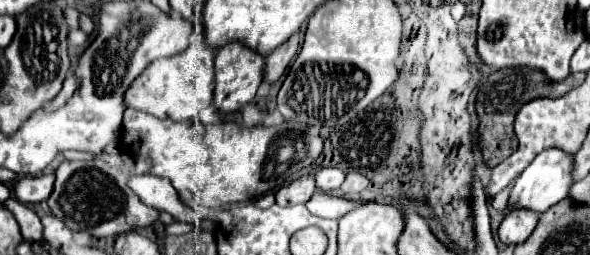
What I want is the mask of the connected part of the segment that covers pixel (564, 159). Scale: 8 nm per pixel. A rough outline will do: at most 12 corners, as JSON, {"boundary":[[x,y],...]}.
{"boundary":[[542,151],[510,203],[544,213],[574,185],[574,155]]}

